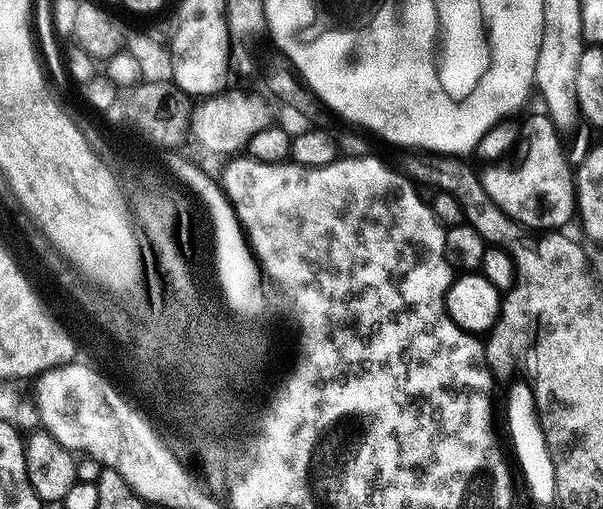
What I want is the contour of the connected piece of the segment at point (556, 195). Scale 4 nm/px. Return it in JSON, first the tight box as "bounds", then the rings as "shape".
{"bounds":[479,114,577,229],"shape":[[[547,114],[532,115],[520,127],[520,138],[507,161],[496,161],[479,172],[480,184],[516,223],[529,229],[564,229],[577,214],[576,184],[573,170],[564,161],[559,132]]]}

